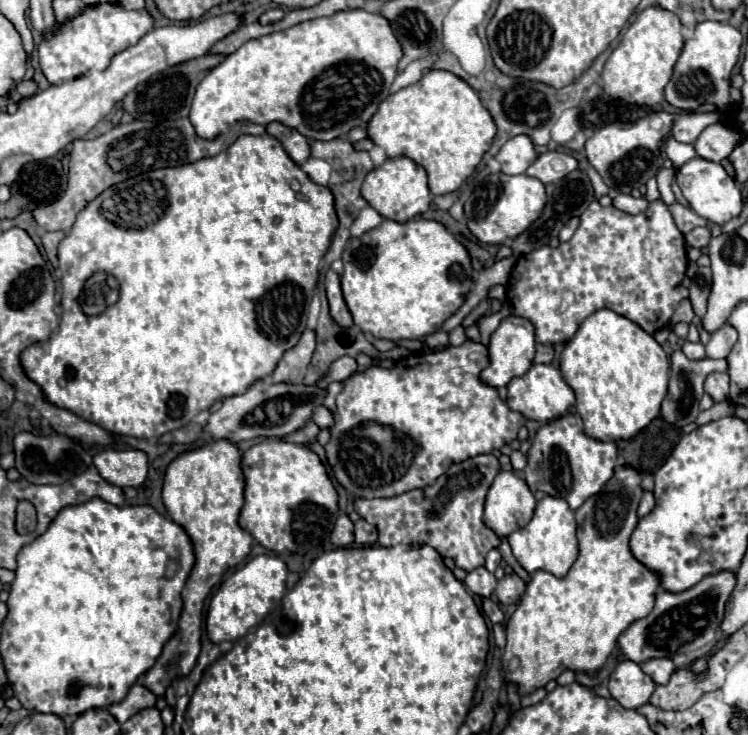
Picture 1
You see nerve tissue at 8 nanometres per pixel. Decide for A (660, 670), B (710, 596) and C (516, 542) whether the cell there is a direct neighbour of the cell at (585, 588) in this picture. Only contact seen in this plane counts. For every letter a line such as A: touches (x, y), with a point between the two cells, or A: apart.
A: apart
B: touches (637, 620)
C: touches (573, 561)

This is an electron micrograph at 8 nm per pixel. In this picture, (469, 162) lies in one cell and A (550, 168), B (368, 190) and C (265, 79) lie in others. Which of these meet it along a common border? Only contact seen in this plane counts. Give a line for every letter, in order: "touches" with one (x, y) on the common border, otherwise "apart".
A: apart
B: touches (417, 164)
C: touches (377, 108)

